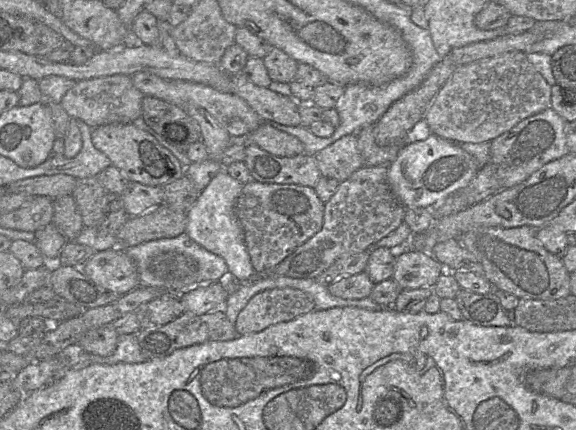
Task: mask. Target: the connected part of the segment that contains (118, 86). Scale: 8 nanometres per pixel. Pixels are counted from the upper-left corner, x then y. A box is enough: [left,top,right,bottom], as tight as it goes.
[60,74,144,129]

